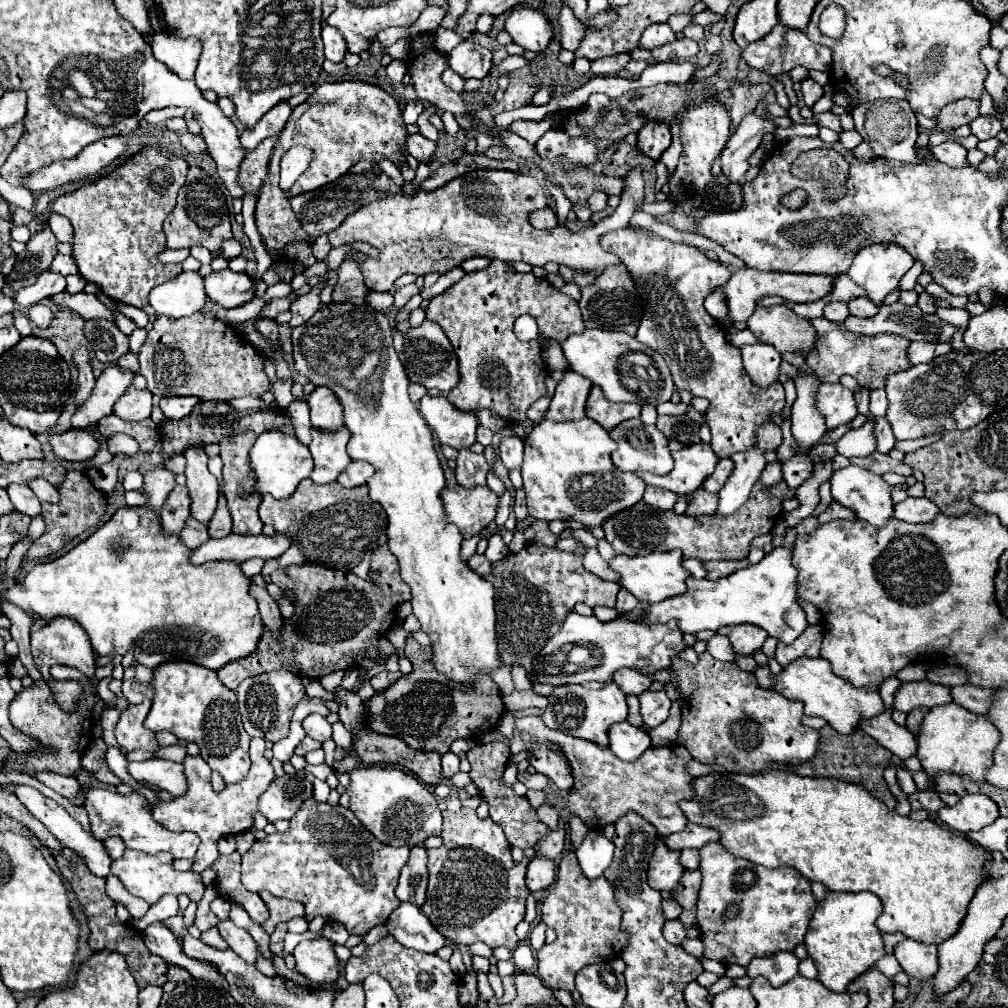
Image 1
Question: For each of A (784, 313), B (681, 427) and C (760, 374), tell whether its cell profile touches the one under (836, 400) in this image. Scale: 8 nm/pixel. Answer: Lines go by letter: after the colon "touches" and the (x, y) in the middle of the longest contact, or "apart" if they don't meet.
A: apart
B: apart
C: apart

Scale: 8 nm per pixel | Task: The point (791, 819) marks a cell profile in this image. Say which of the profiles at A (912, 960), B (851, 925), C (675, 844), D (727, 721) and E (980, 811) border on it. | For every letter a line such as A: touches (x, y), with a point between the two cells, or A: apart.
A: touches (922, 942)
B: touches (873, 894)
C: touches (707, 826)
D: touches (748, 771)
E: touches (950, 828)

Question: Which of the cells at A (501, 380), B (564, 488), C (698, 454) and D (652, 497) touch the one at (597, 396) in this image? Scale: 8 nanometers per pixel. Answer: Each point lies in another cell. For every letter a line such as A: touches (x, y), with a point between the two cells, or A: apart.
A: apart
B: touches (596, 422)
C: apart
D: apart

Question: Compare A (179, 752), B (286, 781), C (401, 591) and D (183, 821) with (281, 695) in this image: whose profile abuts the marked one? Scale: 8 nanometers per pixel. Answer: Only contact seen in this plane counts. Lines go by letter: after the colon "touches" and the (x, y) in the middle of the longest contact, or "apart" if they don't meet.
A: apart
B: apart
C: touches (266, 672)
D: touches (259, 737)

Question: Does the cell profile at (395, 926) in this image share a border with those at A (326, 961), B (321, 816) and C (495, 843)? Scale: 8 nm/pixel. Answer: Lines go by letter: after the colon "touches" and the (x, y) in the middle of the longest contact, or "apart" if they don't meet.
A: apart
B: touches (391, 912)
C: touches (433, 924)

